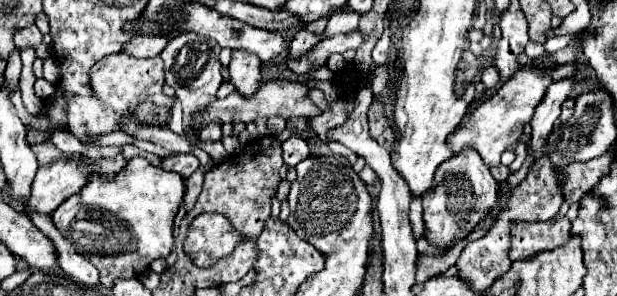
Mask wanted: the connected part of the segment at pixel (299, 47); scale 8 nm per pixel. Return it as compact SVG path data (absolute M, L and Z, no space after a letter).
M301 29L301 31L295 35L295 39L291 41L287 57L289 57L289 59L297 59L297 57L303 55L307 49L311 49L319 39L321 39L321 35L315 35L315 33L309 33L309 31Z

